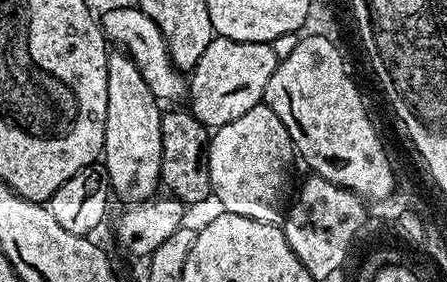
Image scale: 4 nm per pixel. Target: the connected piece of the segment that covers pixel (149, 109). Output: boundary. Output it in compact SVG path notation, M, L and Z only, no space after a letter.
M122 50L107 54L107 109L105 138L101 153L116 197L125 202L150 200L160 191L161 181L161 111L160 101L145 83L132 56Z

